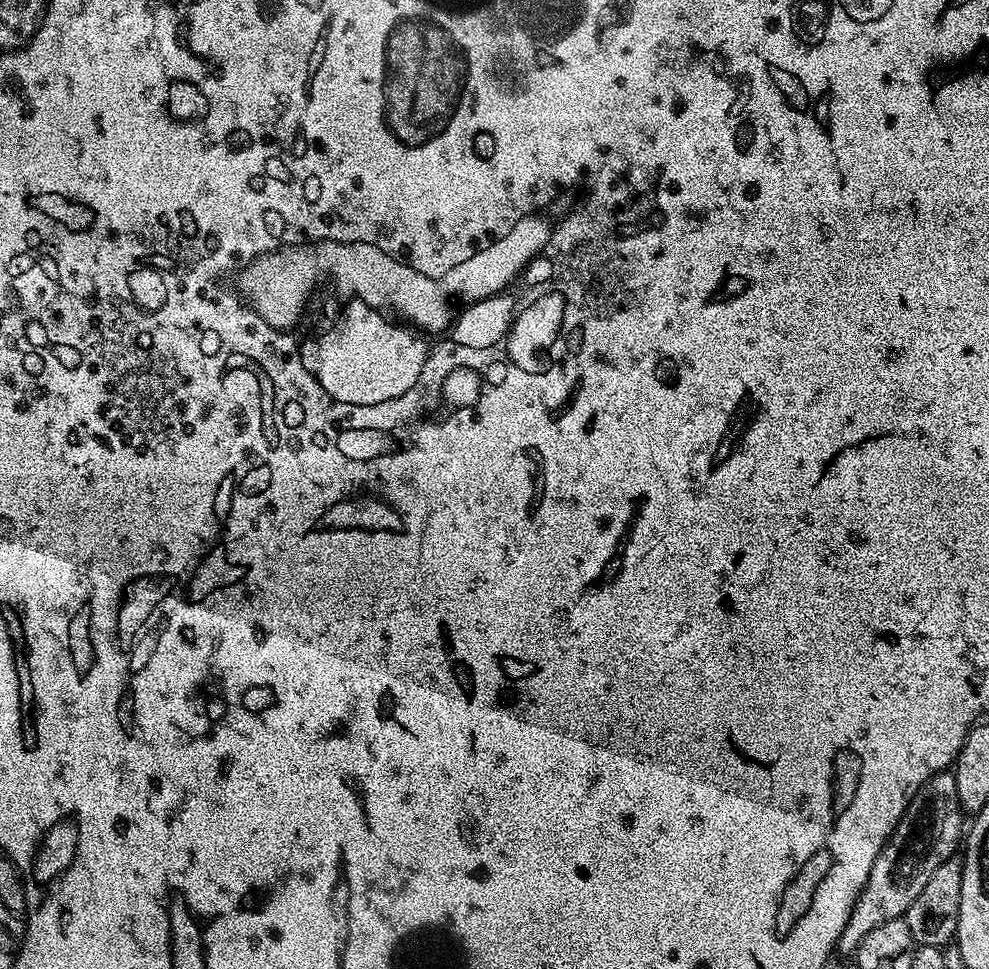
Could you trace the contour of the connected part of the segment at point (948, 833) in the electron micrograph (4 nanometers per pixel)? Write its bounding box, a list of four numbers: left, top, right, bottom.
[838,771,966,953]

